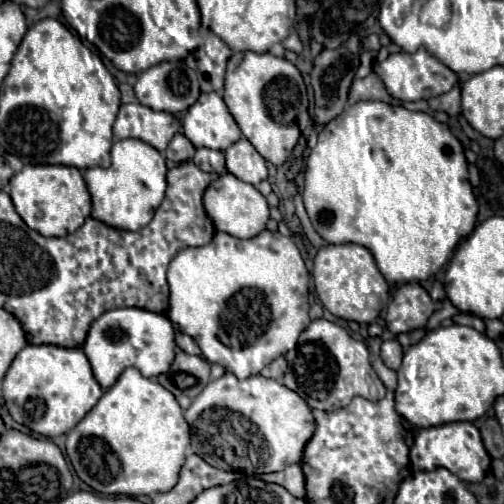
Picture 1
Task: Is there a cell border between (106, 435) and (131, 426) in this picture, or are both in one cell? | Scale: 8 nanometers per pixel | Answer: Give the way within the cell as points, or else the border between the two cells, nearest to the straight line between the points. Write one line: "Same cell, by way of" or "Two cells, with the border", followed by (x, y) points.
Same cell, by way of (121, 430)

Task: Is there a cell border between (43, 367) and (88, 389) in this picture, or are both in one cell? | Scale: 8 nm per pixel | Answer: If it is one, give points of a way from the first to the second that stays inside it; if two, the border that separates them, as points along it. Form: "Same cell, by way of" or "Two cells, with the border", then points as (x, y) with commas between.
Same cell, by way of (63, 382)

